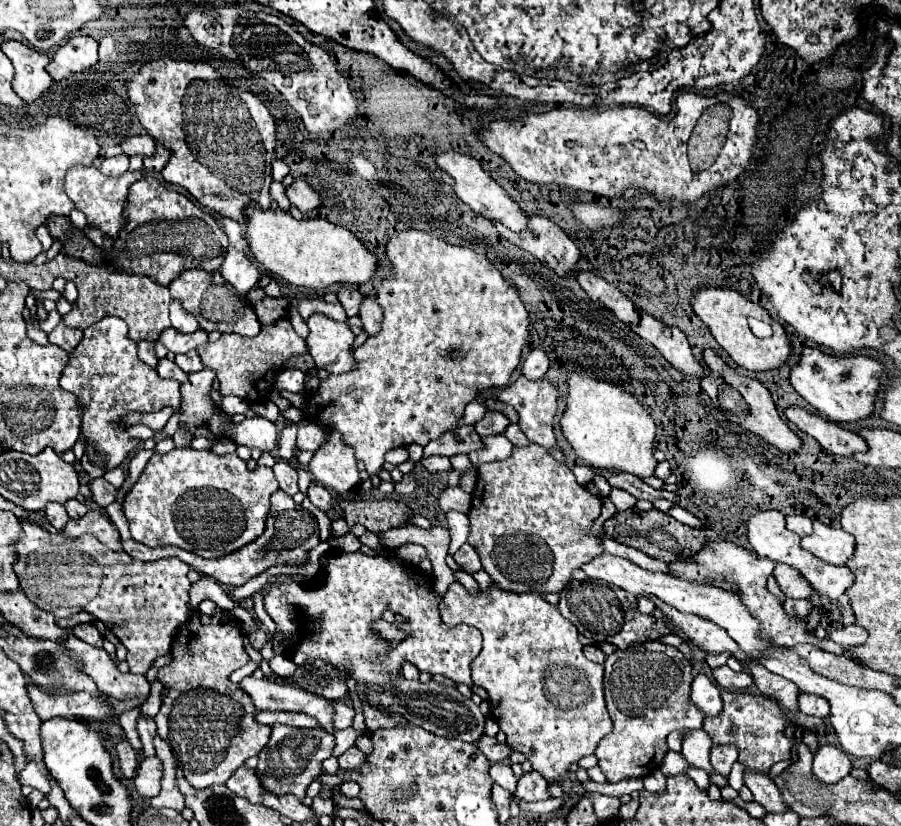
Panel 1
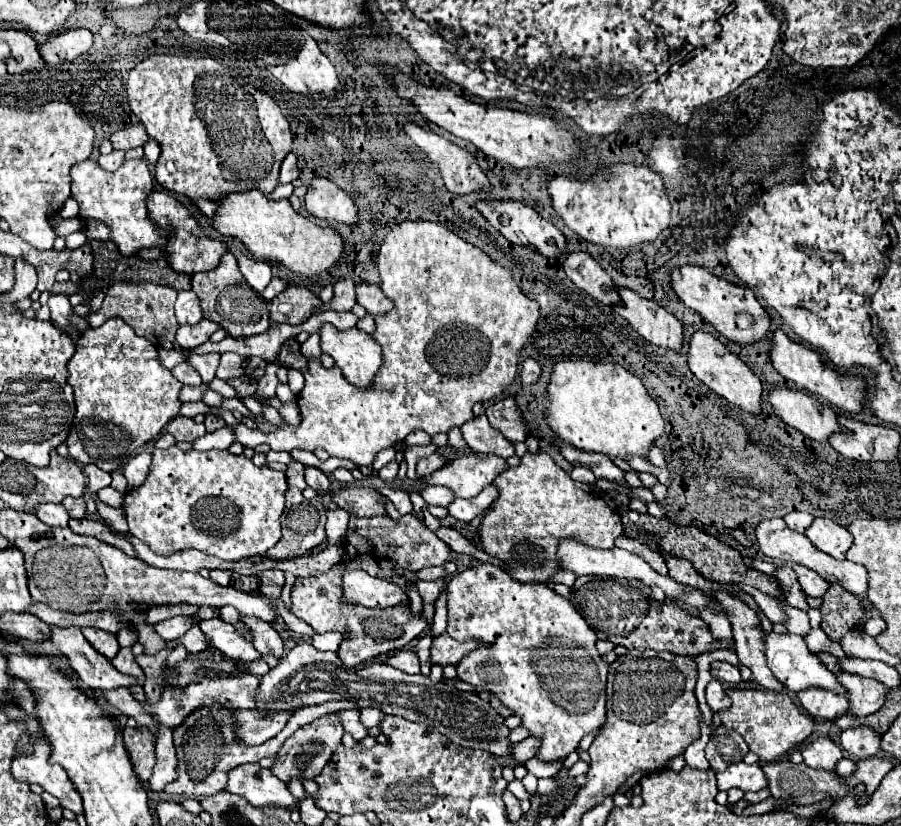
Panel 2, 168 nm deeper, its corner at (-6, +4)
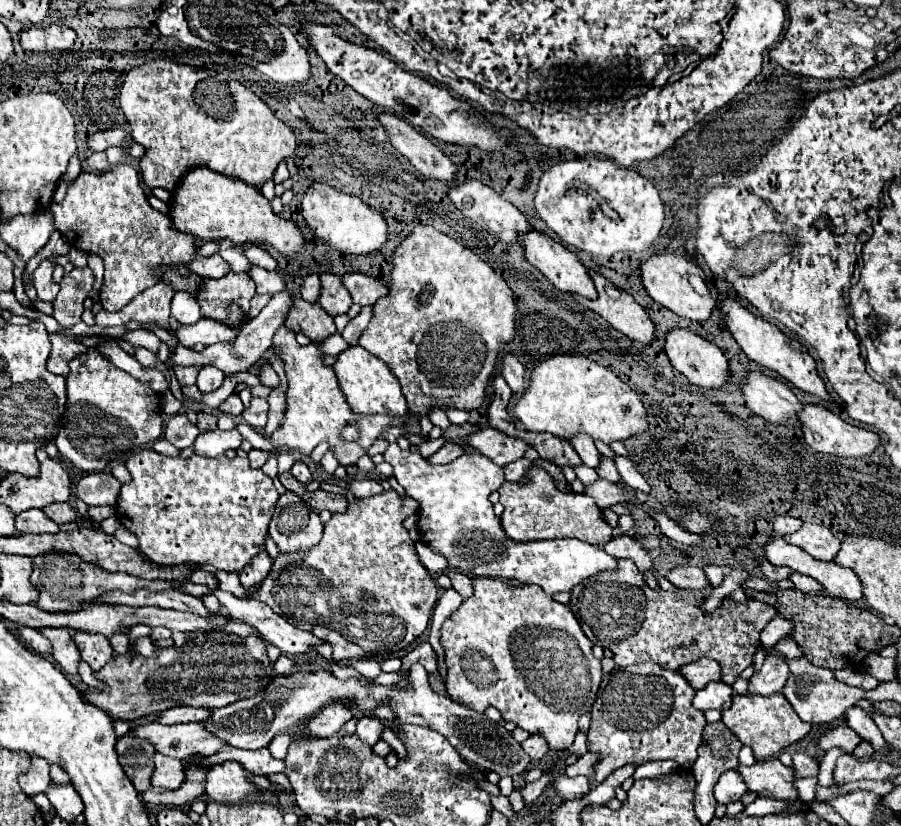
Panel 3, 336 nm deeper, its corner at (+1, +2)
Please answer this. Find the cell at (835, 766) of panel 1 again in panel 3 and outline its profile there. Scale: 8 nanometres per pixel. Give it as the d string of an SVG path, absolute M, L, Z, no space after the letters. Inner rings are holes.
M796 752L796 754L794 754L794 764L792 764L792 768L794 768L794 772L796 772L798 778L818 776L818 770L820 770L816 758L812 758L812 756L806 754L806 752Z

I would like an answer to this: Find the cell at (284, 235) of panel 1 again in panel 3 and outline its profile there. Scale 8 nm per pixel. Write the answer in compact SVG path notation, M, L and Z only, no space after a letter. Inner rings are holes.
M196 168L180 182L178 190L172 194L174 202L170 218L176 228L182 232L194 234L206 242L230 240L234 246L272 246L282 256L296 256L304 250L306 238L296 222L284 220L274 214L272 204L262 196L258 188L248 186L246 182L218 176L208 168Z

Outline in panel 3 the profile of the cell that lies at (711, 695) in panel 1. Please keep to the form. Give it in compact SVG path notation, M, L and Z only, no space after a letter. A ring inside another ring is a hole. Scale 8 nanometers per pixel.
M712 682L706 688L698 690L694 700L692 700L694 708L698 710L728 710L728 706L732 704L732 686L724 684L724 682Z

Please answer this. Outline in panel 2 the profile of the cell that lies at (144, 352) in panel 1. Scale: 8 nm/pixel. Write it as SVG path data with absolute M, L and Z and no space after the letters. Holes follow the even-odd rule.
M163 350L163 352L159 352L159 362L165 368L169 368L169 370L173 370L177 364L181 364L185 360L187 360L187 356L183 352L177 352L177 350Z

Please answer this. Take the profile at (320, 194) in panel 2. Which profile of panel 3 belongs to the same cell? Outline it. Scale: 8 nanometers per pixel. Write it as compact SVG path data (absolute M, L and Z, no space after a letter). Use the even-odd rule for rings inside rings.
M312 184L302 198L302 216L306 224L314 230L318 238L328 242L340 252L346 254L370 254L384 246L388 236L388 226L380 212L374 212L360 198L334 190L328 184Z

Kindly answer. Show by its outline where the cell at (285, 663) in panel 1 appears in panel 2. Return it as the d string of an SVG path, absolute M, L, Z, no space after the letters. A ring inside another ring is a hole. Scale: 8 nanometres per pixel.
M239 616L241 624L251 632L253 646L259 654L273 654L277 658L283 656L283 640L273 630L271 624L255 618L255 616Z

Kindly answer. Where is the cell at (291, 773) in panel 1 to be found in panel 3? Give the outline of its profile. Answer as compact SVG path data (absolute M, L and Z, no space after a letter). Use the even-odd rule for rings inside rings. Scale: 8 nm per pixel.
M340 702L338 704L332 704L332 706L326 706L320 714L312 716L310 722L308 722L308 728L304 730L306 734L310 736L316 736L316 738L330 738L334 736L342 724L346 724L350 718L352 718L352 708L350 706L342 706Z

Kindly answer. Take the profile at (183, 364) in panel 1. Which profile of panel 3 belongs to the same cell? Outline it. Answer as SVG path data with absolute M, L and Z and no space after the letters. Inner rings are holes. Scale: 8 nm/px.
M202 366L200 372L198 372L198 388L202 392L212 392L216 390L224 380L224 372L218 370L216 366Z

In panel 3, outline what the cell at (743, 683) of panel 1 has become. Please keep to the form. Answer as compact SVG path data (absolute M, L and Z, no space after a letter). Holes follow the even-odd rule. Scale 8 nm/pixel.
M702 658L700 662L682 666L680 672L686 676L686 680L692 684L694 690L704 688L708 682L720 682L722 680L722 670L716 660Z

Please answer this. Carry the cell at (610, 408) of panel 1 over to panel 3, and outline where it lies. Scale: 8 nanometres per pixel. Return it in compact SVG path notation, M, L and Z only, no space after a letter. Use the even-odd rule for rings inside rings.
M554 356L538 364L532 372L528 390L514 406L514 416L524 424L526 430L532 432L550 432L566 440L572 440L578 434L588 434L592 440L600 440L604 444L612 444L616 440L624 442L648 430L648 416L644 404L640 402L640 396L626 382L622 382L612 370L584 356Z

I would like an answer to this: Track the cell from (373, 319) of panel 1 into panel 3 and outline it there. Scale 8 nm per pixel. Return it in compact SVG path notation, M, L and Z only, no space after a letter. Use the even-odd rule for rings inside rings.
M356 272L346 274L342 278L342 284L350 292L352 300L356 304L360 304L360 306L374 304L378 298L382 298L382 296L388 294L388 288L380 280L364 276L364 274L356 274Z

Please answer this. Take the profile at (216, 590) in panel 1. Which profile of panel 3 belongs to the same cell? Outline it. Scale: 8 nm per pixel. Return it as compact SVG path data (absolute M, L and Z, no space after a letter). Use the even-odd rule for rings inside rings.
M124 632L114 634L110 638L110 643L114 652L118 655L126 654L129 650L129 636Z

